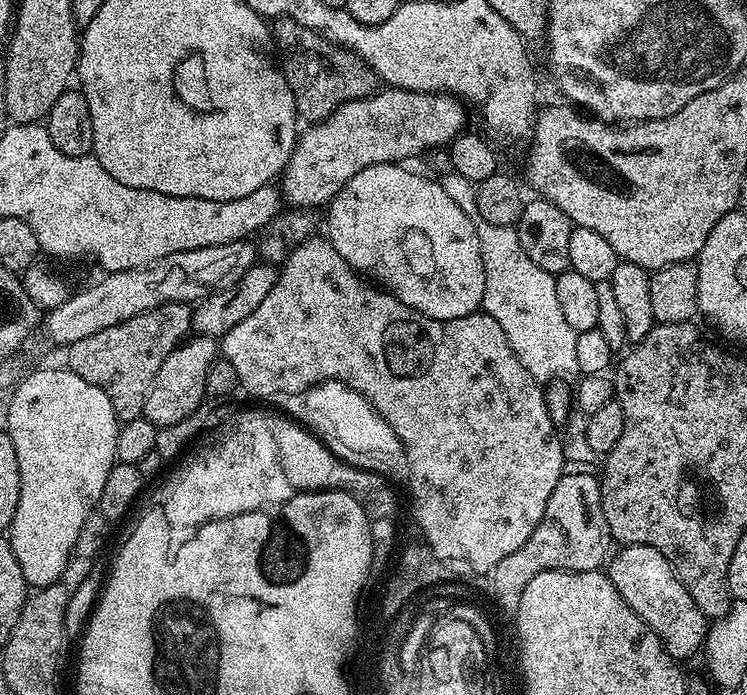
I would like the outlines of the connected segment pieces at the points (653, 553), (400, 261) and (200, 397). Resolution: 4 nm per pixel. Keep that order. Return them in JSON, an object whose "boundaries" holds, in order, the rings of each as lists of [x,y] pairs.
{"boundaries":[[[[629,544],[619,549],[620,553],[613,555],[606,564],[606,575],[610,582],[622,594],[626,606],[654,630],[654,634],[662,642],[665,650],[671,654],[673,660],[685,662],[696,651],[705,647],[709,621],[698,610],[694,598],[690,598],[690,590],[686,590],[678,574],[672,569],[672,563],[654,546]]],[[[400,164],[370,166],[366,170],[354,174],[354,178],[350,178],[350,182],[346,182],[346,186],[342,186],[340,193],[333,198],[331,204],[327,205],[327,212],[328,232],[326,231],[326,239],[332,243],[334,250],[338,250],[338,254],[342,254],[344,261],[354,271],[360,273],[369,281],[375,282],[381,289],[391,292],[392,295],[398,297],[402,303],[410,306],[415,312],[421,312],[423,316],[429,316],[435,320],[453,320],[454,318],[469,316],[483,305],[484,271],[482,270],[482,250],[478,246],[478,234],[474,230],[474,222],[470,222],[470,218],[466,218],[466,214],[462,214],[462,206],[454,203],[446,194],[446,190],[442,190],[442,186],[435,179],[427,180],[426,177],[419,176],[416,172],[411,172],[408,166],[401,166]]],[[[192,334],[183,344],[178,344],[170,358],[162,362],[162,370],[158,370],[154,386],[150,386],[143,419],[149,420],[157,428],[165,428],[174,426],[174,422],[182,422],[186,414],[194,414],[196,408],[206,400],[206,374],[216,359],[218,344],[211,336]]]]}

